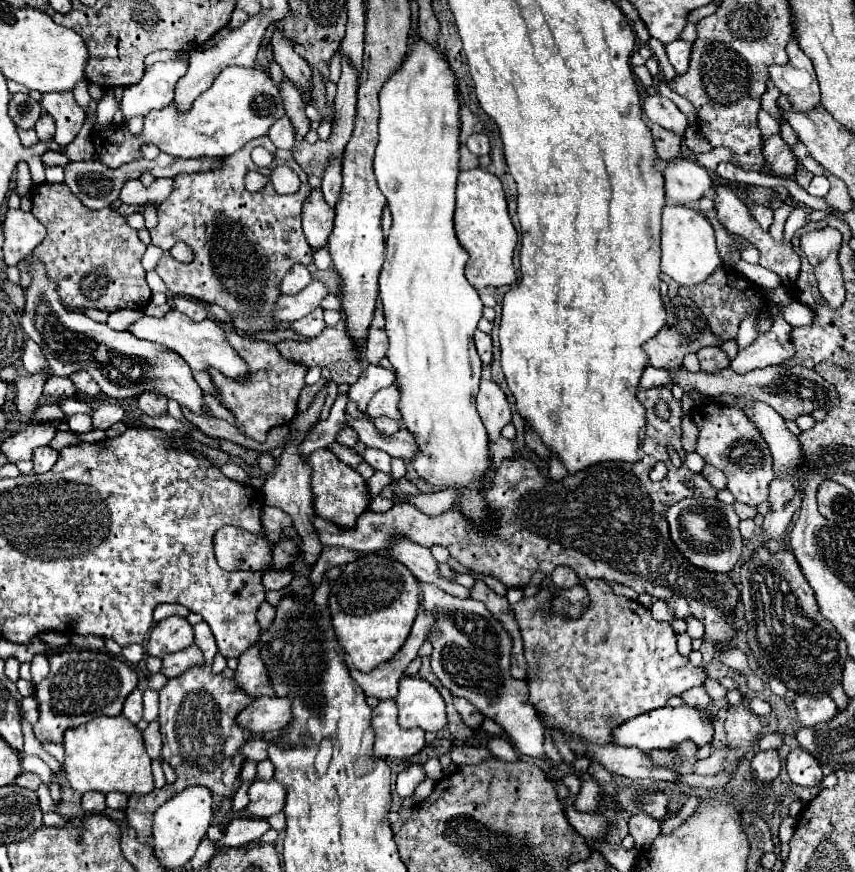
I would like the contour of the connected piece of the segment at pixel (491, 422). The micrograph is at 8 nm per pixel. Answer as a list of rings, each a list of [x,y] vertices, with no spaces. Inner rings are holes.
[[[480,381],[476,405],[478,415],[482,417],[482,423],[488,431],[488,441],[494,443],[500,437],[502,427],[512,421],[512,411],[506,401],[506,395],[494,381]]]

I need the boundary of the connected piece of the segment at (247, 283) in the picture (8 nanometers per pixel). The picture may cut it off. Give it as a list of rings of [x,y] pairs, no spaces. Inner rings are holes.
[[[260,137],[244,145],[238,153],[222,157],[220,169],[202,173],[176,175],[174,189],[158,205],[158,225],[150,229],[152,243],[164,249],[164,257],[156,265],[156,273],[168,285],[172,295],[186,295],[204,303],[216,303],[232,317],[232,329],[248,335],[260,331],[274,331],[274,305],[280,297],[280,281],[294,263],[310,265],[312,249],[300,227],[302,203],[310,195],[306,173],[296,161],[282,161],[274,157],[272,165],[260,169],[250,159],[254,147],[266,147],[276,153],[276,147],[268,137]],[[286,165],[300,177],[300,189],[292,195],[278,195],[268,181],[262,191],[248,193],[244,189],[244,175],[258,171],[266,177],[272,169]],[[176,243],[186,243],[194,251],[190,263],[180,263],[170,255]]]

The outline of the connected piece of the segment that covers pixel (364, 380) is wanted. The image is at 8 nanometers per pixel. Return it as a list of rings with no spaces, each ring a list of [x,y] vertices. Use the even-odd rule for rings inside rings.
[[[368,365],[362,371],[362,377],[354,385],[350,385],[348,399],[356,403],[358,411],[366,411],[366,405],[374,397],[374,393],[384,387],[390,387],[394,383],[394,379],[396,377],[392,371],[388,371],[380,365]]]

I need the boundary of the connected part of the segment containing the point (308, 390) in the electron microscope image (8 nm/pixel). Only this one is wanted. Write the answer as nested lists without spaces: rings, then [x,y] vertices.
[[[306,385],[302,389],[298,399],[298,412],[306,411],[314,399],[314,395],[320,391],[320,385]]]

